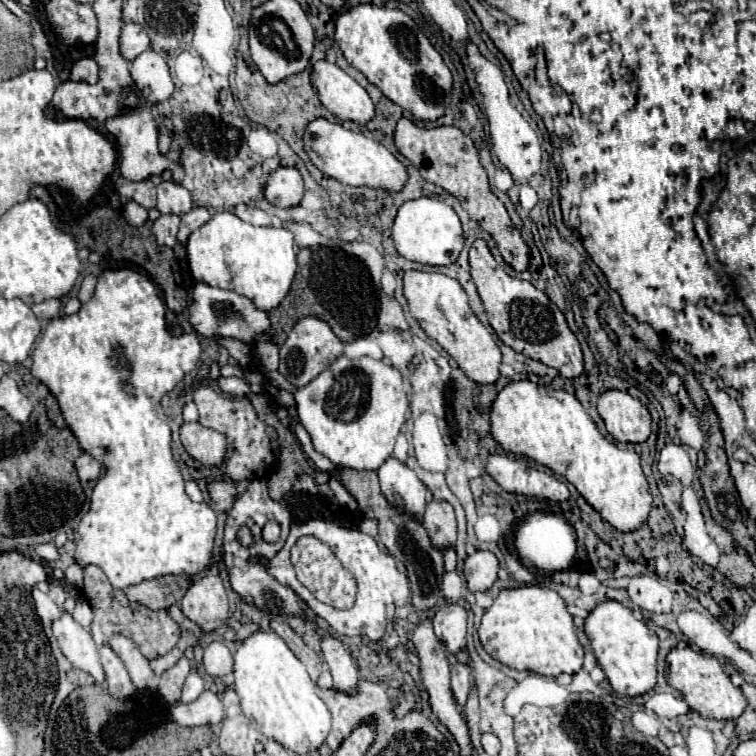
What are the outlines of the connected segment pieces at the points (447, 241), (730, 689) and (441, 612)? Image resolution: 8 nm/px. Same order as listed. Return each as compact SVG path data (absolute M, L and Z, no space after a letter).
M420 197L414 201L406 201L394 219L392 237L396 251L420 265L432 265L432 267L444 267L456 263L462 247L464 247L464 233L462 223L452 207L448 207L444 201L434 197Z
M684 647L684 649L672 649L666 657L666 665L668 665L668 683L674 689L678 689L684 695L686 703L694 711L698 711L702 717L736 719L744 713L748 699L744 699L744 693L740 687L732 685L730 677L724 673L724 669L716 657L704 655L690 647Z
M444 603L434 615L434 633L448 653L456 653L466 645L468 611L456 603Z

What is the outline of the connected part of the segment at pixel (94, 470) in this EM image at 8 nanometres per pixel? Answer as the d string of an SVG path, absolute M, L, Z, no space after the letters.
M82 453L78 459L76 459L76 471L78 471L78 477L80 481L94 481L100 477L100 471L102 471L102 465L88 453Z

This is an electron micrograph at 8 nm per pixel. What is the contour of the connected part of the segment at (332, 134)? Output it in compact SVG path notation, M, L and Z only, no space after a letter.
M314 119L304 131L304 149L310 161L332 179L352 185L352 187L372 187L384 191L402 191L408 181L408 171L402 161L398 161L380 141L368 139L362 133L344 129L338 123L326 119Z

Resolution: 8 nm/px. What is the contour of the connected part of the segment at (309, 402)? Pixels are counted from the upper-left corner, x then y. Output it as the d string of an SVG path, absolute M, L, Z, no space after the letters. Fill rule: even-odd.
M340 355L316 379L296 391L298 419L310 433L314 449L332 463L350 469L376 471L394 451L396 437L408 419L404 377L386 361ZM330 371L336 385L330 385Z

